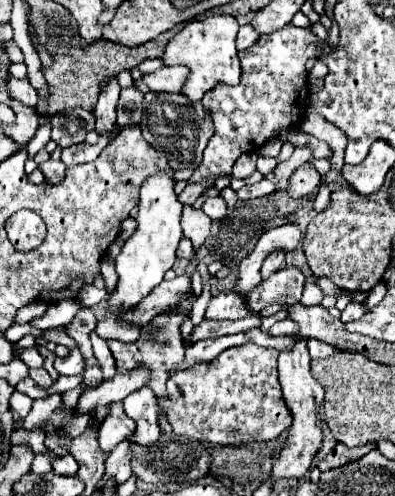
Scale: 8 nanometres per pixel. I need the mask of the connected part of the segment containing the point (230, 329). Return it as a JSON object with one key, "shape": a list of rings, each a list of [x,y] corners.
{"shape":[[[249,317],[249,319],[237,319],[237,321],[209,321],[203,319],[201,325],[197,325],[193,329],[193,333],[185,339],[185,343],[193,345],[201,339],[209,339],[209,337],[221,337],[221,335],[233,335],[233,333],[241,333],[247,331],[251,327],[259,327],[261,325],[261,317]]]}

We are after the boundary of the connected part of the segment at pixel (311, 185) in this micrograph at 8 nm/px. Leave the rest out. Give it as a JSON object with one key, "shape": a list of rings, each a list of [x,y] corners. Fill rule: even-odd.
{"shape":[[[301,165],[289,179],[289,185],[287,185],[287,193],[289,197],[293,199],[301,199],[301,197],[307,197],[311,193],[315,193],[315,189],[319,187],[319,173],[311,167],[311,165]]]}

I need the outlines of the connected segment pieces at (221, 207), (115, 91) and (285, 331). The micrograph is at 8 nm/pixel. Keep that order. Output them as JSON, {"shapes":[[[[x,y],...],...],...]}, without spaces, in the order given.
{"shapes":[[[[217,195],[217,197],[209,197],[209,199],[203,203],[201,211],[203,211],[205,215],[209,215],[213,221],[217,221],[217,219],[221,219],[221,217],[225,215],[225,211],[227,211],[227,203],[225,203],[225,199],[223,199],[221,195]]],[[[115,77],[105,79],[105,83],[107,83],[105,93],[101,93],[97,107],[93,111],[97,135],[105,135],[105,133],[115,131],[115,107],[117,107],[117,99],[119,99],[119,93],[121,93],[121,87],[119,87]]],[[[291,319],[277,321],[277,323],[269,329],[269,333],[271,333],[271,335],[293,335],[295,331],[299,331],[299,329],[295,327],[295,321],[291,321]]]]}

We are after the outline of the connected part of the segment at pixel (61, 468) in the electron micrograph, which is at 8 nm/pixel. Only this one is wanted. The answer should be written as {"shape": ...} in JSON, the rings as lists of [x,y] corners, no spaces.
{"shape":[[[65,455],[65,457],[55,457],[53,461],[53,469],[59,475],[71,476],[77,473],[77,461],[73,455]]]}

